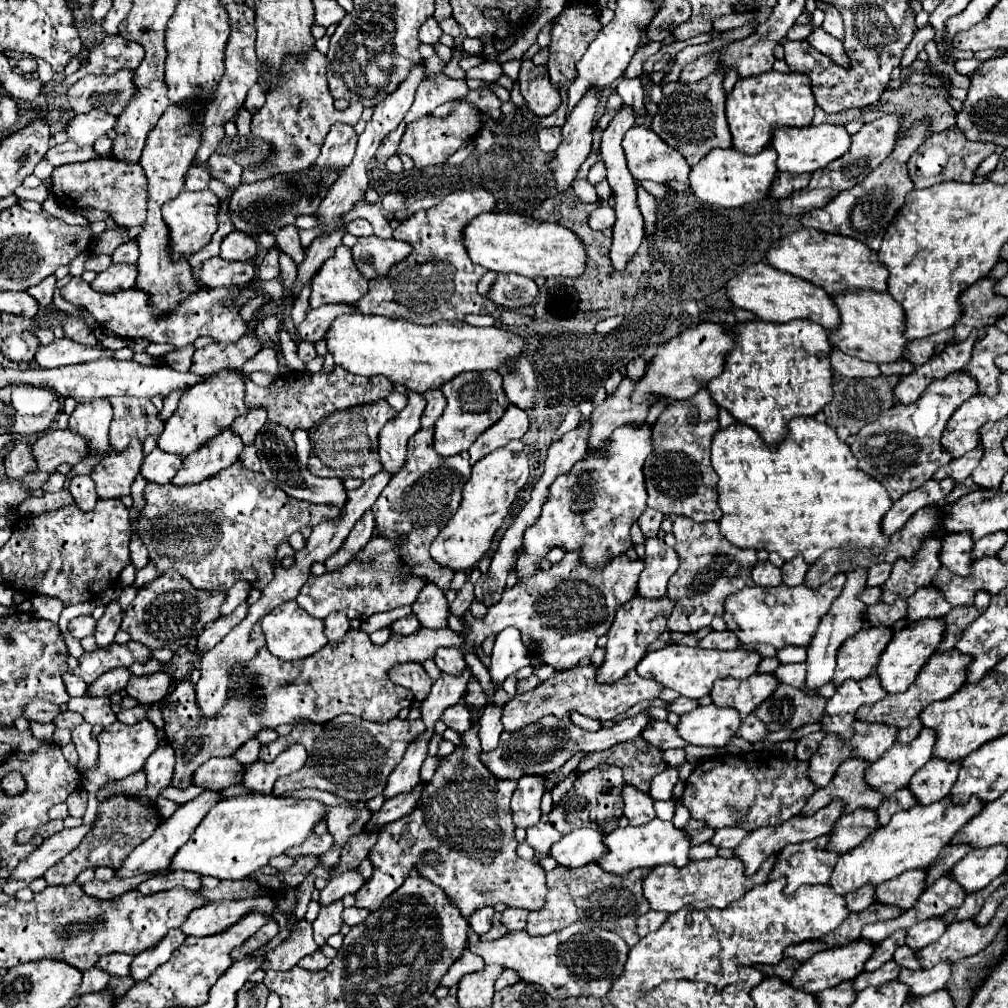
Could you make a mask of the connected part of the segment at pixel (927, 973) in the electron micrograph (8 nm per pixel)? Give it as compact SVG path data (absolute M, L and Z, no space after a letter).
M941 962L929 970L917 970L917 972L909 972L903 968L897 980L909 986L911 996L925 996L941 990L949 980L949 976L951 976L951 962Z

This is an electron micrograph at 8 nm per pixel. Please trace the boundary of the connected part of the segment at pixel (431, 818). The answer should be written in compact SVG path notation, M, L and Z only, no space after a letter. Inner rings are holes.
M477 678L469 680L463 704L475 724L461 734L463 744L457 746L453 754L439 760L435 776L425 784L413 812L379 830L373 850L369 850L373 878L357 892L357 908L367 908L369 912L379 910L381 902L405 882L411 868L419 868L421 876L443 888L467 920L473 910L499 902L507 908L523 908L529 912L545 904L545 870L535 862L521 860L515 852L517 840L509 802L517 782L495 778L479 758L483 752L477 738L479 710L487 704L487 698ZM427 852L437 852L441 856L437 868L423 862L421 856Z

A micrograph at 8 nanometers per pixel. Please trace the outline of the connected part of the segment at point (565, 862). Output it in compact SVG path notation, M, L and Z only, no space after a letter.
M579 828L569 832L553 844L553 850L549 850L551 858L555 858L557 864L565 868L579 868L591 864L605 852L607 848L603 844L603 834L591 828Z

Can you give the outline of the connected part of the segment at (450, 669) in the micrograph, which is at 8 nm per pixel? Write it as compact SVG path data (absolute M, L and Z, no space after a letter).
M441 648L441 650L437 650L435 662L441 668L441 672L447 672L447 674L461 674L465 670L465 666L467 666L465 660L463 660L461 650L457 650L457 648Z

